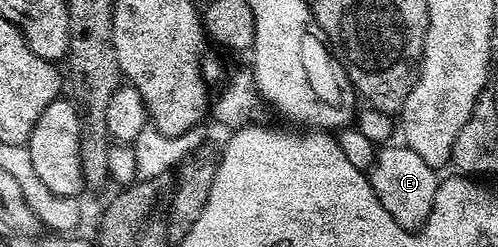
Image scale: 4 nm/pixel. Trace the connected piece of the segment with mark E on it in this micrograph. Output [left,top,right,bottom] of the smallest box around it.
[367,143,439,231]

